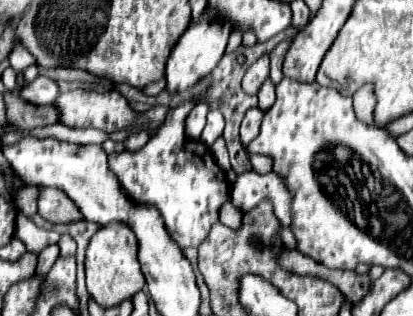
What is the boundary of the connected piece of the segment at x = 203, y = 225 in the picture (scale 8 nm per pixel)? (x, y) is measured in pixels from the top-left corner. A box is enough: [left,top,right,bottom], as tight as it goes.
[108,102,230,246]

